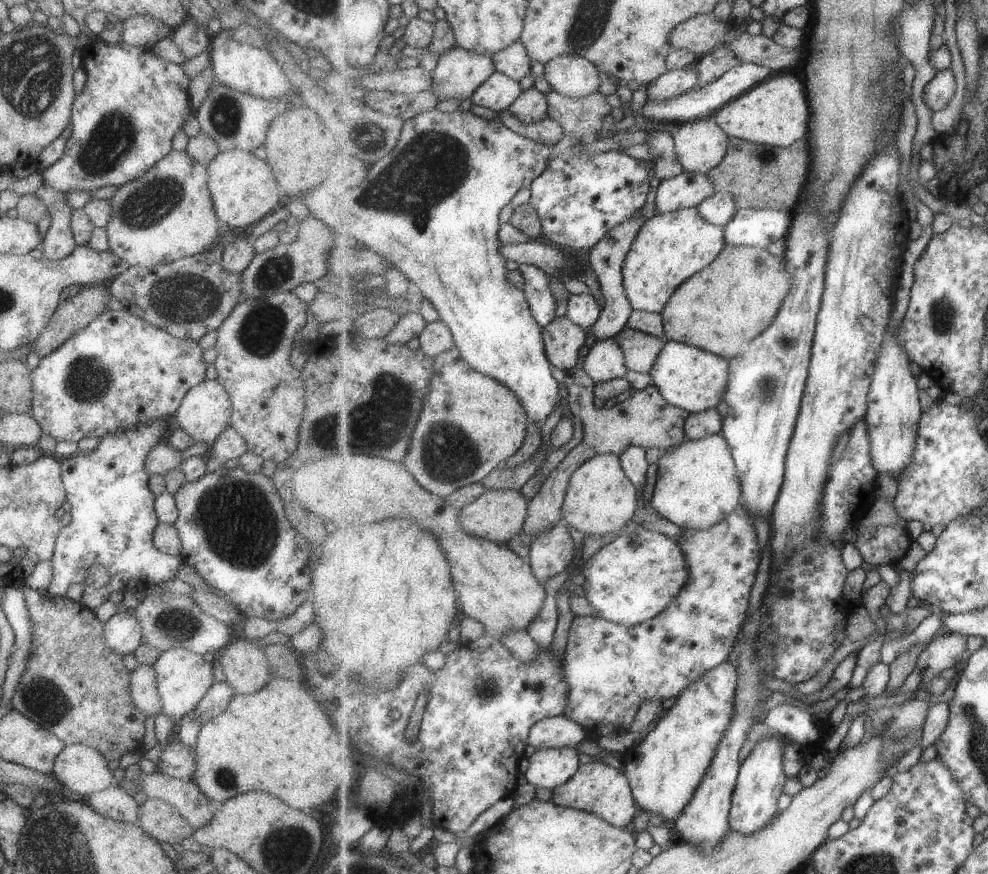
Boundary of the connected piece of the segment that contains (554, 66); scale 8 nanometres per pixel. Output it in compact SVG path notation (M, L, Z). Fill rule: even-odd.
M556 57L546 65L546 78L563 95L581 99L597 93L602 86L601 70L586 57Z

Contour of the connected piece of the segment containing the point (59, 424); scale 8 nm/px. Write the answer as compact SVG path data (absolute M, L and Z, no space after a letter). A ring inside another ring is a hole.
M126 308L121 311L106 309L103 313L100 313L100 316L97 316L86 326L86 328L81 328L75 335L65 340L60 345L60 348L52 351L49 355L43 356L38 366L36 366L34 370L31 370L34 396L33 407L30 413L34 417L34 420L40 425L43 434L50 435L54 440L57 440L57 442L64 440L78 442L88 436L98 436L98 438L102 438L110 433L123 431L128 427L139 427L140 423L147 423L147 420L150 419L170 420L174 418L174 414L178 410L181 400L188 390L200 384L200 382L206 378L206 367L208 364L204 361L203 352L204 349L198 345L198 341L172 336L169 332L156 328L140 317L132 315Z

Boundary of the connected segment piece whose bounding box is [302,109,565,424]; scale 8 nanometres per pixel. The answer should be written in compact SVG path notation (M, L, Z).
M434 109L405 122L403 135L394 152L371 166L368 178L359 187L331 190L329 185L324 185L318 187L316 191L312 189L306 191L306 196L302 198L302 202L310 210L309 217L313 216L313 218L326 224L335 232L336 238L340 242L352 242L361 246L368 246L372 250L386 255L394 266L411 280L413 285L419 286L424 296L438 310L441 319L452 328L454 342L456 342L458 348L461 348L464 358L480 372L492 375L494 378L505 382L513 391L516 391L527 408L530 421L541 424L554 412L554 408L559 406L560 400L565 397L565 386L564 383L556 380L556 376L554 376L553 362L548 356L547 344L543 335L544 327L534 316L527 292L519 289L510 280L509 272L511 270L508 270L508 259L502 252L505 244L500 241L500 228L502 228L501 214L504 208L516 198L516 194L520 190L524 190L526 186L531 187L535 180L545 173L549 167L548 158L550 158L550 154L552 154L552 147L544 146L544 144L540 144L536 140L530 140L530 138L514 132L502 121L487 120L472 111L462 112L462 110L456 110L453 113L447 113Z

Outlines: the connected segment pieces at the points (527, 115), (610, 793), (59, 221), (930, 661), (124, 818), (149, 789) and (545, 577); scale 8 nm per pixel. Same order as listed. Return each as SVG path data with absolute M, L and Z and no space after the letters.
M536 88L522 93L511 106L511 112L526 125L544 122L550 114L549 96Z
M594 760L581 765L580 770L566 784L555 789L553 800L565 807L595 812L604 817L611 825L628 827L632 825L641 808L635 799L635 792L626 771Z
M42 185L34 194L46 203L51 215L50 228L40 248L43 250L44 258L60 260L68 256L77 245L71 229L73 208L60 189Z
M954 631L943 633L918 656L918 669L922 670L924 680L930 683L930 680L940 677L946 668L954 667L967 650L968 635Z
M117 783L91 794L89 804L98 814L123 823L137 823L140 814L140 805Z
M159 772L151 775L143 773L141 790L148 799L159 798L174 805L194 830L211 821L210 800L193 780L162 776Z
M562 523L535 540L529 560L535 568L536 576L548 584L558 573L568 570L574 558L576 548L572 532Z

